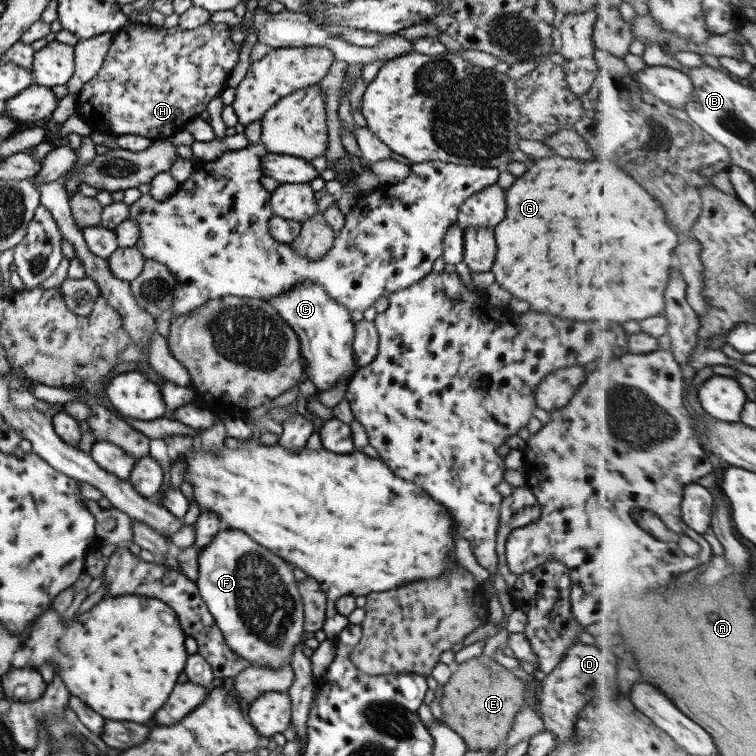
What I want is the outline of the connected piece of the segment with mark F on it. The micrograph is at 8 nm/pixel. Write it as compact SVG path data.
M219 528L196 558L199 596L211 613L225 644L257 668L279 670L306 636L303 603L291 568L241 530Z

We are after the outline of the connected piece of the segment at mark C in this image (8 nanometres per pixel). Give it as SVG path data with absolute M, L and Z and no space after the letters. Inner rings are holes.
M305 280L302 284L290 287L281 296L273 296L265 301L271 304L271 308L275 308L285 324L296 334L300 356L307 363L305 376L316 390L326 391L335 387L339 380L353 377L359 366L355 366L351 353L355 328L349 317L350 311L331 299L319 284Z

